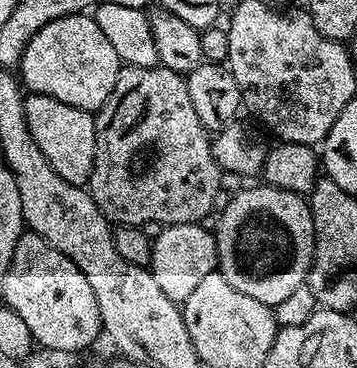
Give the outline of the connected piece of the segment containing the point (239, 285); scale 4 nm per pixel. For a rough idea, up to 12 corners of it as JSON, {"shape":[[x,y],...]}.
{"shape":[[247,187],[213,227],[217,270],[275,308],[307,282],[311,204]]}

